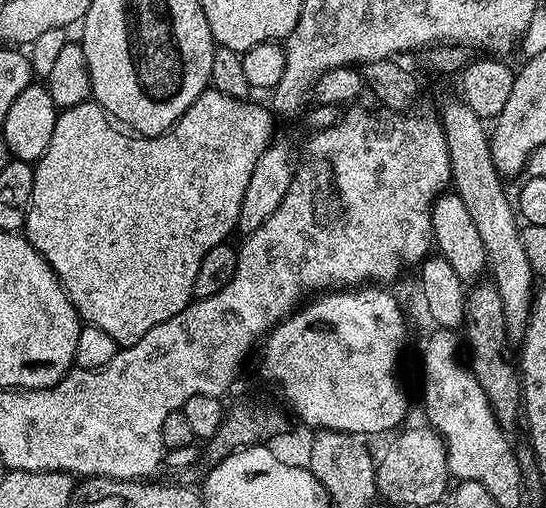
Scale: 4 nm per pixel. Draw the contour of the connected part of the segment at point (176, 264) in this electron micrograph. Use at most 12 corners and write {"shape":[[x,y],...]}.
{"shape":[[208,88],[153,138],[58,111],[25,237],[120,348],[192,302],[273,141]]}

